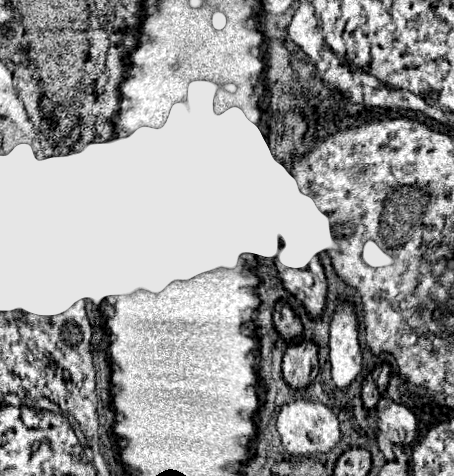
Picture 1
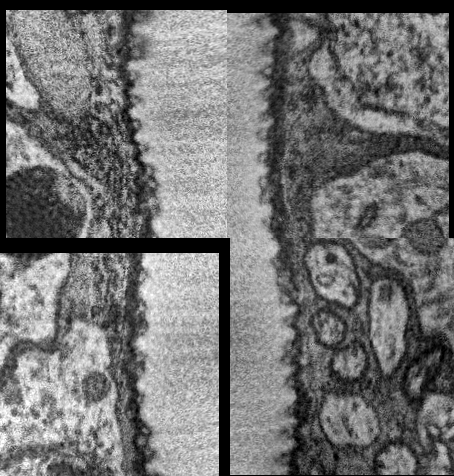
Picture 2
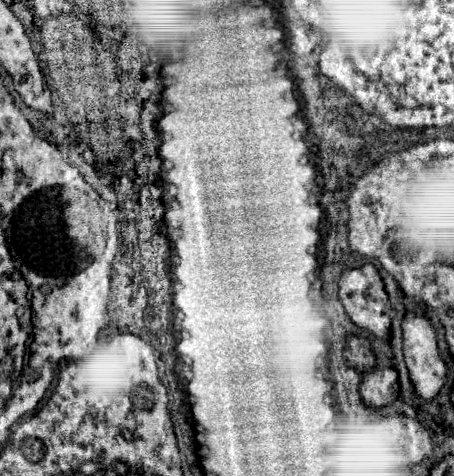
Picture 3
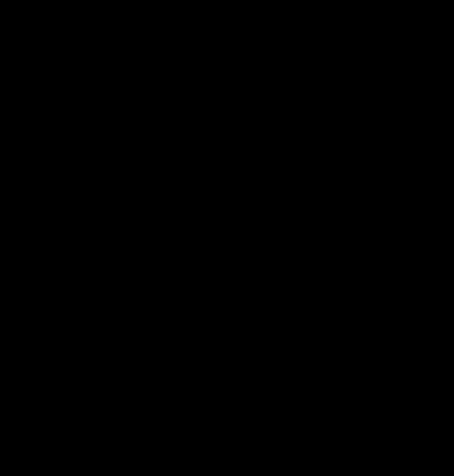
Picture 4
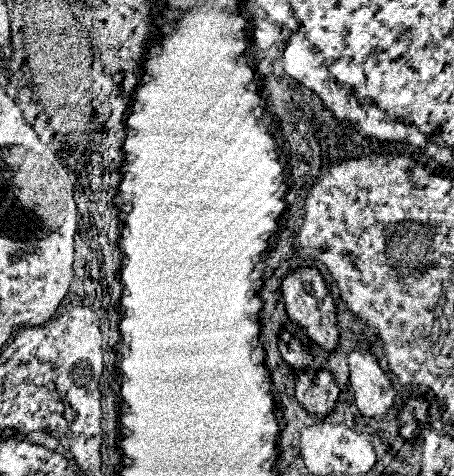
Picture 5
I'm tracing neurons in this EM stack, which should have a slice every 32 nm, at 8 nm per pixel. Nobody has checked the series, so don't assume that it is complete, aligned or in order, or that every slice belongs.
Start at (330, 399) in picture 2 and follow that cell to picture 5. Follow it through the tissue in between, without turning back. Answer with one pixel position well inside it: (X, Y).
(327, 449)

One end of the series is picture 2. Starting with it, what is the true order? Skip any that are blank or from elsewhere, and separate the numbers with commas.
2, 3, 1, 5

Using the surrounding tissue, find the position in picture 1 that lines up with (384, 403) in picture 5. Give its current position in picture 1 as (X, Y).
(353, 377)

